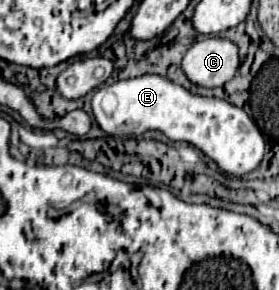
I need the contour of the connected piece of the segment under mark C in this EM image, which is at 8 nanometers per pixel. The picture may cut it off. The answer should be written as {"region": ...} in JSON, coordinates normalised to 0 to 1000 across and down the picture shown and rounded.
{"region":[[[767,128],[703,141],[652,203],[674,279],[738,307],[796,300],[839,266],[853,224],[853,162],[817,134]]]}

